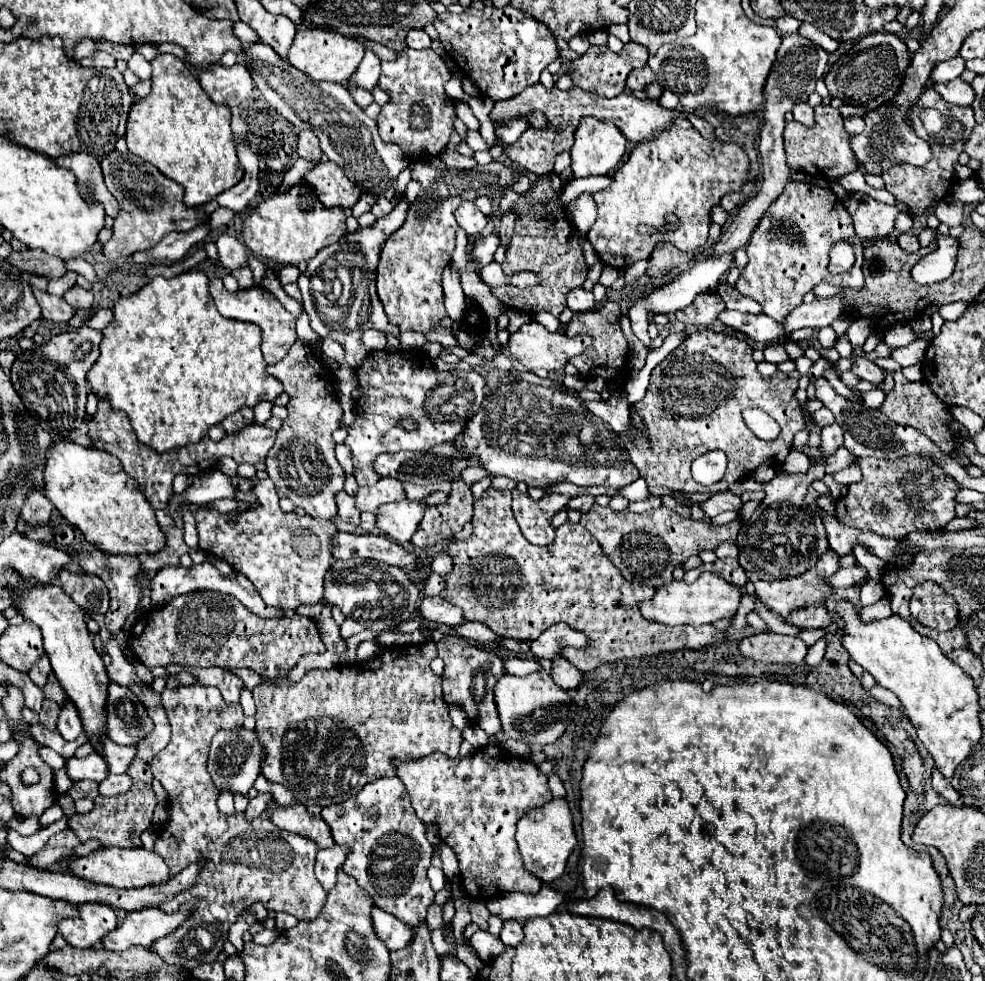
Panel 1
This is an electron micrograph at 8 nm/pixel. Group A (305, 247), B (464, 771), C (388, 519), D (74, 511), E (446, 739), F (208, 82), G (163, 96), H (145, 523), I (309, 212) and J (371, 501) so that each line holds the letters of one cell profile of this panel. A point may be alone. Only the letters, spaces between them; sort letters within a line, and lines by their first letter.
A I
B
C
D H
E
F
G
J

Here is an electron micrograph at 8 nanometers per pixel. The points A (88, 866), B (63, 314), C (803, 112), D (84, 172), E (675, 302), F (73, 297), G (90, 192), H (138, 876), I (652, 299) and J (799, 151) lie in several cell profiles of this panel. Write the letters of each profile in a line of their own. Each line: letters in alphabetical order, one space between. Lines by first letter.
A H
B
C
D G
E I
F
J

